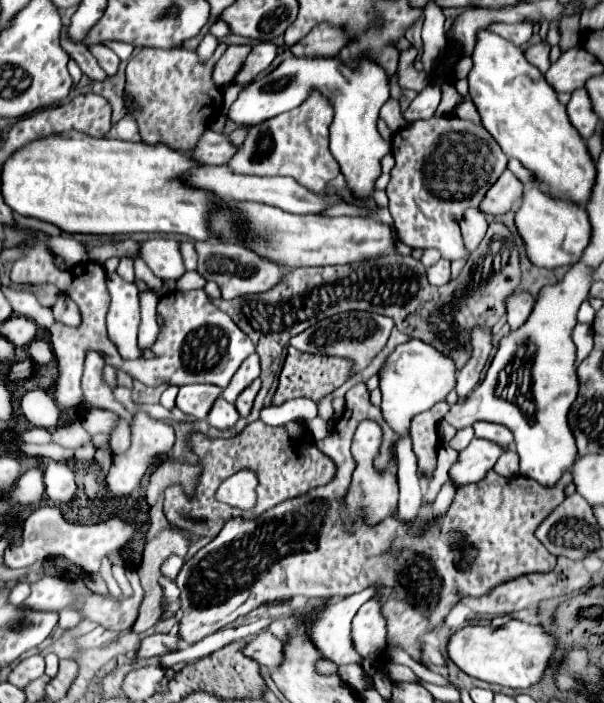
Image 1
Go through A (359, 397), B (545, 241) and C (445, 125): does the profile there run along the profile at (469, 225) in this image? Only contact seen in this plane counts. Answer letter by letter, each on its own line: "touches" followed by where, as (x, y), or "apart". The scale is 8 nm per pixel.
A: apart
B: apart
C: touches (460, 227)

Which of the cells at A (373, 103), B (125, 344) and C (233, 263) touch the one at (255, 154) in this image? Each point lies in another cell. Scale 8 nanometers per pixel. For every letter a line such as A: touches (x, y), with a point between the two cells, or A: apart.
A: touches (328, 127)
B: apart
C: apart

